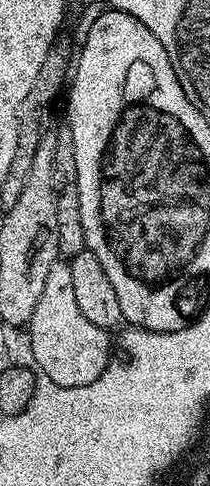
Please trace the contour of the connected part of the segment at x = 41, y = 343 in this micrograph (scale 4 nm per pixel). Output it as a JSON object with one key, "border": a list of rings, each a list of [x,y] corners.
{"border":[[[66,261],[56,262],[48,269],[44,291],[40,293],[40,301],[36,301],[36,311],[28,324],[28,334],[34,367],[56,385],[92,385],[92,381],[104,373],[112,354],[112,339],[106,336],[109,335],[107,328],[92,325],[76,305],[72,273]]]}

